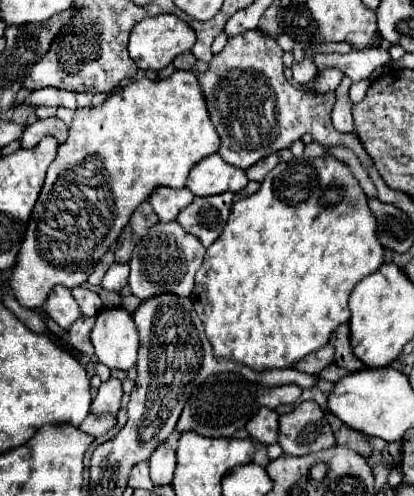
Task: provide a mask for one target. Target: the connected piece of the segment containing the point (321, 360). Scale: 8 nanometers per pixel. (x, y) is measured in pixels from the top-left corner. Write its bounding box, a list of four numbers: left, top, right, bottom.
[294,345,334,375]

